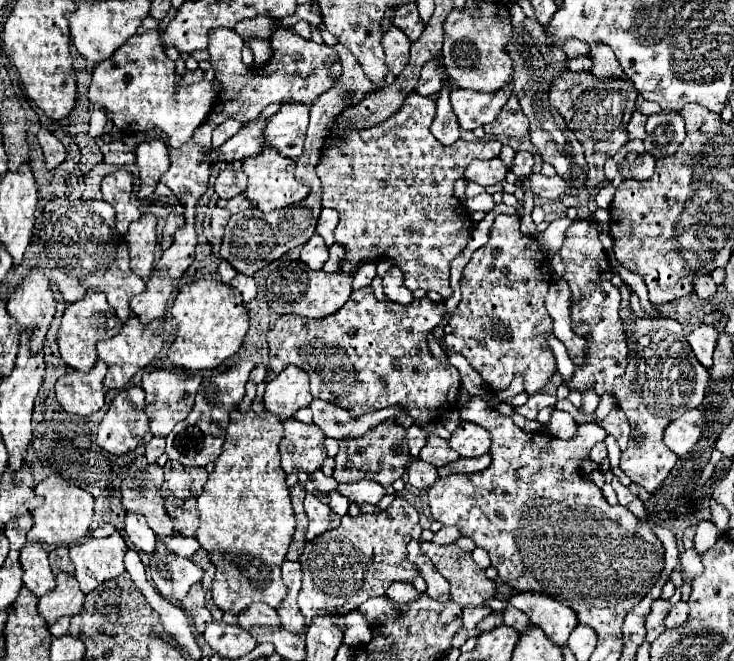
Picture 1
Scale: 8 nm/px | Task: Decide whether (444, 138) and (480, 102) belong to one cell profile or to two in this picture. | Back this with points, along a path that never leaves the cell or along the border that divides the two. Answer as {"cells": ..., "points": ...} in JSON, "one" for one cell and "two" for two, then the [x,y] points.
{"cells":"two","points":[[454,87],[450,91],[450,101],[461,129]]}

